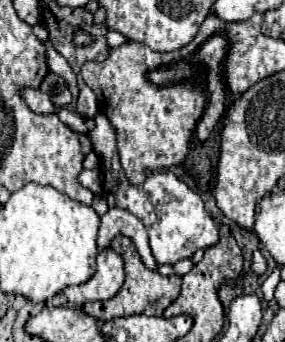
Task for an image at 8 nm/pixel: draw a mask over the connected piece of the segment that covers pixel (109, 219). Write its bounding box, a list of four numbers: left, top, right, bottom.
[98,208,156,270]

